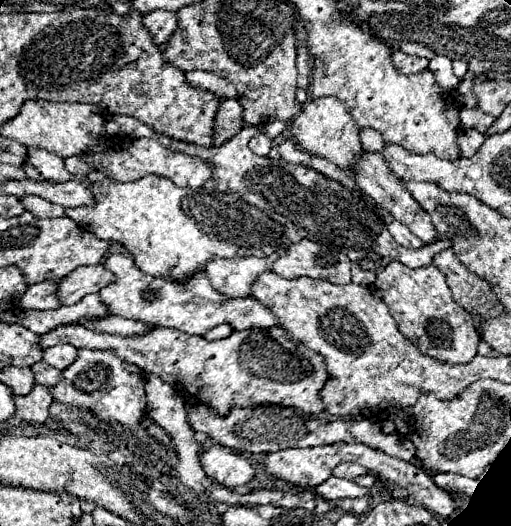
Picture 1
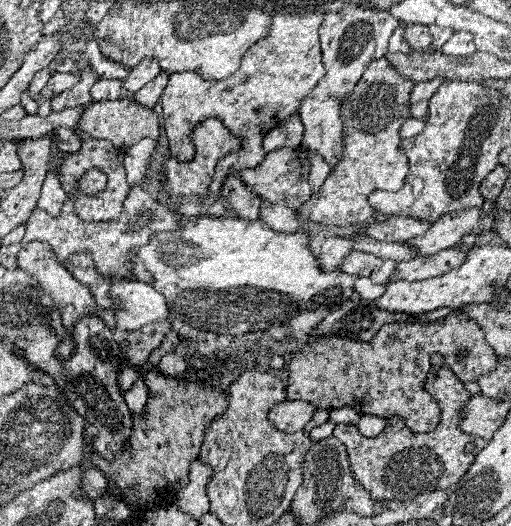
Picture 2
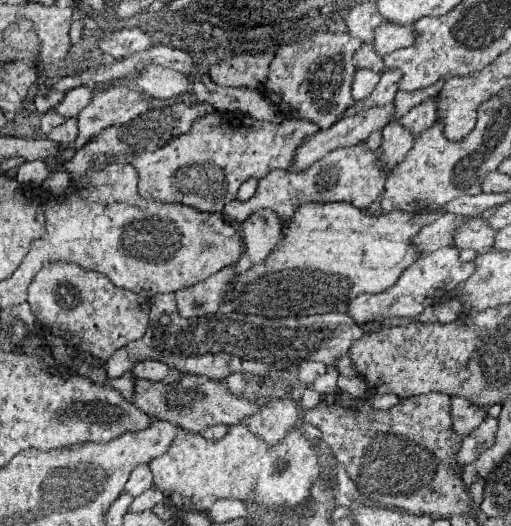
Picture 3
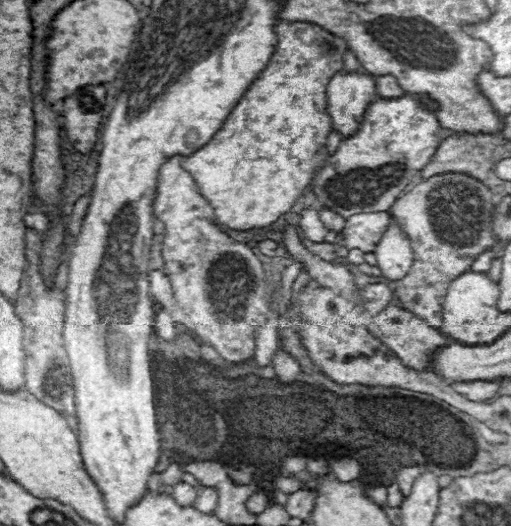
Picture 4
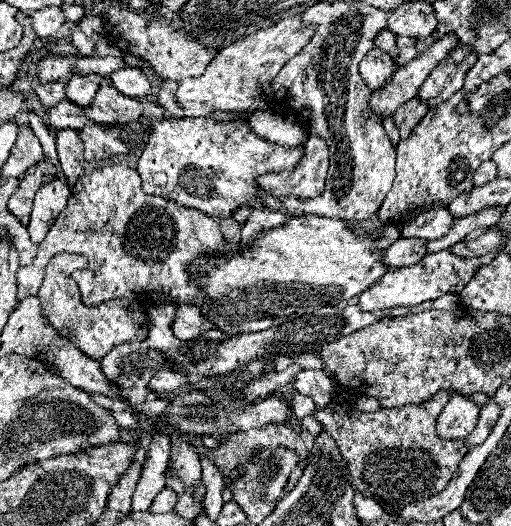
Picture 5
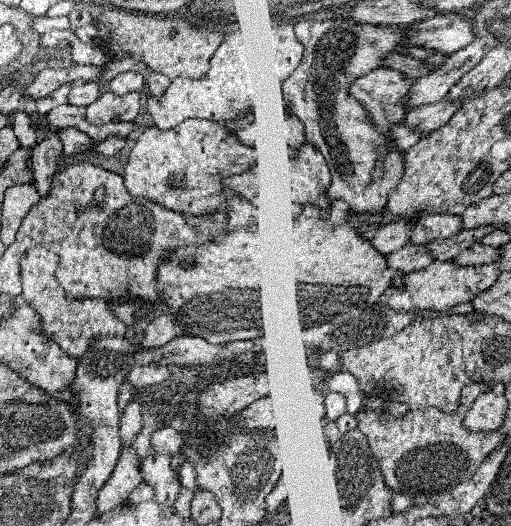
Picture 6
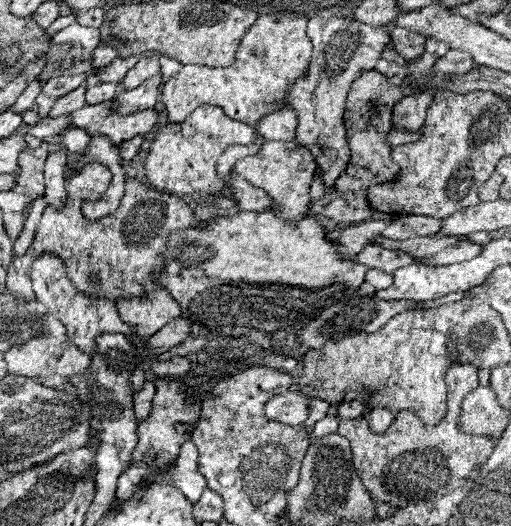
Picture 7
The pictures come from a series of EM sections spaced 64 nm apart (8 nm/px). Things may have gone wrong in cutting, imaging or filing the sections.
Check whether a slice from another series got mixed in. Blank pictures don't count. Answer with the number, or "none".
4

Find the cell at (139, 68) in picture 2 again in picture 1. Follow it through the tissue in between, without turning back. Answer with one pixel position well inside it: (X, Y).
(233, 469)

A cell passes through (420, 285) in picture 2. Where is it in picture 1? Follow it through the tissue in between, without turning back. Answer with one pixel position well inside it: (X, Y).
(145, 156)

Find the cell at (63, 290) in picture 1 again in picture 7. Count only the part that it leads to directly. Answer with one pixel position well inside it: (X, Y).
(411, 114)

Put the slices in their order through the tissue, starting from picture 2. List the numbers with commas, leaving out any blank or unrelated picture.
2, 7, 6, 5, 3, 1

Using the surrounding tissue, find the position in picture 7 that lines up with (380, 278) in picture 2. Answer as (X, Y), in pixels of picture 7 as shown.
(387, 270)

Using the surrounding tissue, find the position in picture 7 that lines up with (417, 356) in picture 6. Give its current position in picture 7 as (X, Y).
(401, 348)

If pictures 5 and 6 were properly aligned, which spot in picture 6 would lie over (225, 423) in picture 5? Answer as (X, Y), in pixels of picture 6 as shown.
(205, 418)

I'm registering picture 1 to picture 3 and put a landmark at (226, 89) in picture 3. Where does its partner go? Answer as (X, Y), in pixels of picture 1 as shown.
(179, 432)

